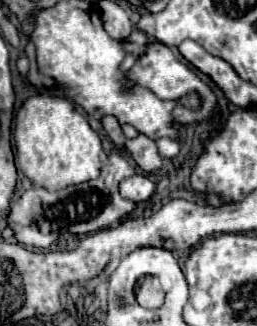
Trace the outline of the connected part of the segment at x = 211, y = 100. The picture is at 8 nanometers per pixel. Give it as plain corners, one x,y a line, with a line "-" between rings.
153,42
153,44
147,48
147,52
145,52
145,54
139,58
139,62
131,68
129,76
131,76
131,80
135,80
137,84
149,88
149,90
151,90
157,98
161,98
161,100
179,100
179,98
187,96
189,92
197,92
197,94
201,96
199,108
187,108
187,106
183,106
183,104
175,108
173,118
175,118
175,122
179,122
179,124
187,124
187,122
195,122
195,120
205,120
205,118
211,116
211,110
213,110
213,106
215,106
215,94
211,92
211,88
209,88
189,66
181,64
181,62
175,58
175,54
173,54
165,44
161,44
161,42

